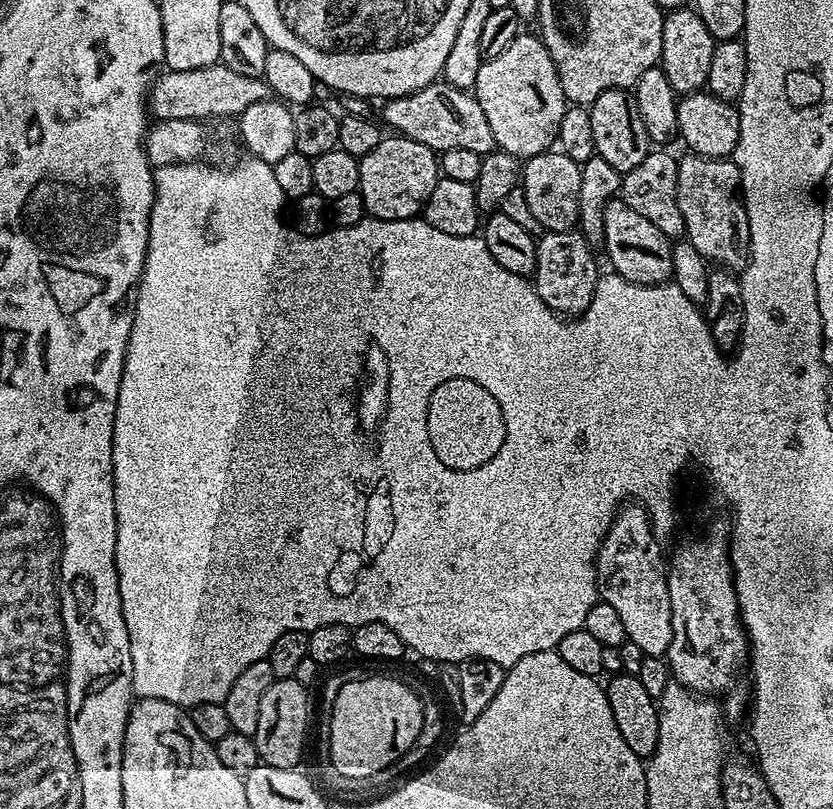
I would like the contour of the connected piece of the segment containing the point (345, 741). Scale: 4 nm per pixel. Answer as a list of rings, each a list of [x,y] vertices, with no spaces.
[[[364,676],[361,680],[348,680],[336,692],[336,697],[332,700],[332,717],[328,720],[328,752],[332,755],[332,768],[340,776],[345,776],[348,780],[366,780],[370,776],[376,776],[379,772],[384,772],[388,767],[395,765],[404,757],[407,752],[411,752],[416,746],[416,739],[424,725],[424,707],[420,704],[419,695],[415,691],[411,692],[400,680],[395,680],[392,676]]]

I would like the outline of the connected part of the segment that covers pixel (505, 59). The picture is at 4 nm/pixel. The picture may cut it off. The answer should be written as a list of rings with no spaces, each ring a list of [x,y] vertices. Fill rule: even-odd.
[[[522,34],[498,54],[498,58],[486,60],[480,65],[474,89],[476,101],[486,113],[486,122],[490,122],[490,131],[494,134],[496,148],[501,152],[509,152],[528,160],[549,151],[557,143],[558,126],[562,122],[562,114],[566,107],[562,82],[558,82],[558,70],[554,66],[554,58],[550,58],[550,50],[546,50],[539,35]]]

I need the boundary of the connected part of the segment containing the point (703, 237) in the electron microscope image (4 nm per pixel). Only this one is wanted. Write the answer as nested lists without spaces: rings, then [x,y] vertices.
[[[681,155],[678,160],[678,210],[682,210],[684,236],[705,260],[722,268],[747,268],[750,222],[740,191],[740,171],[735,159]]]

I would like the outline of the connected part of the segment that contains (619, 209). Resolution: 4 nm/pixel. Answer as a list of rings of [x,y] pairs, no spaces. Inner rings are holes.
[[[619,198],[610,200],[604,211],[602,251],[612,263],[611,271],[635,284],[662,284],[672,280],[673,241],[652,225],[642,214],[630,210]]]

